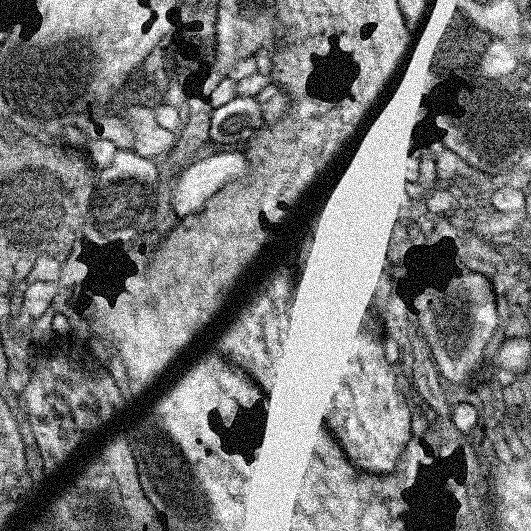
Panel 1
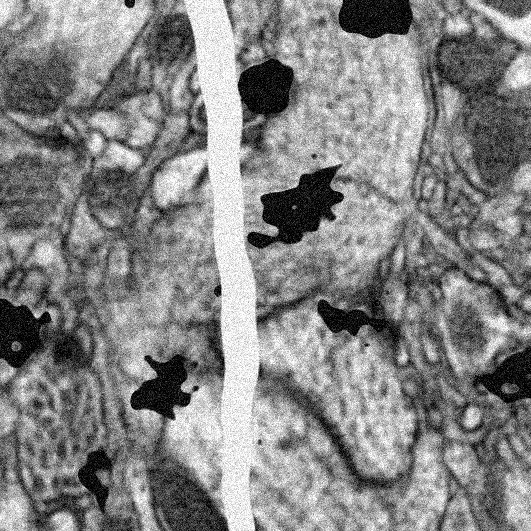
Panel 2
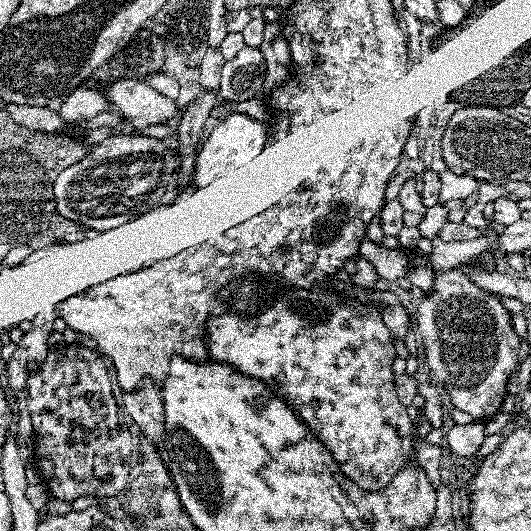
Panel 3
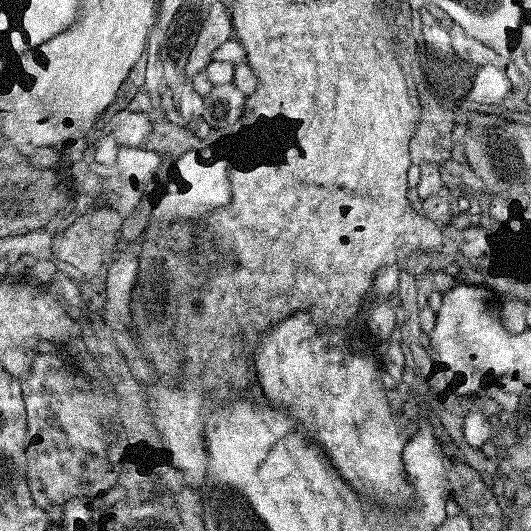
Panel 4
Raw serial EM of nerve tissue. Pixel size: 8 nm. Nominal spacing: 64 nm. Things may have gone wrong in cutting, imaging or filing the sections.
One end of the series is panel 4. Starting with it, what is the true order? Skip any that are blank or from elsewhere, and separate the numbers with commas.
4, 2, 1, 3

